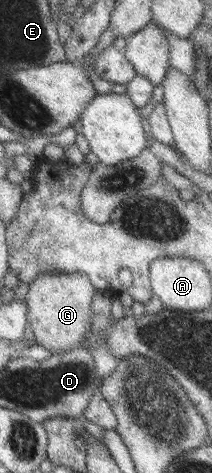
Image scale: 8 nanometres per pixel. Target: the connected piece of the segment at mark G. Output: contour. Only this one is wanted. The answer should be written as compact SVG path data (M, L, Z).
M59 272L55 274L39 274L39 278L35 278L29 284L30 291L26 296L26 304L28 307L29 318L29 334L37 338L37 344L49 350L53 355L57 353L67 352L68 350L79 347L81 342L85 340L91 322L89 322L89 302L92 302L93 292L95 288L91 288L90 279L83 273Z

